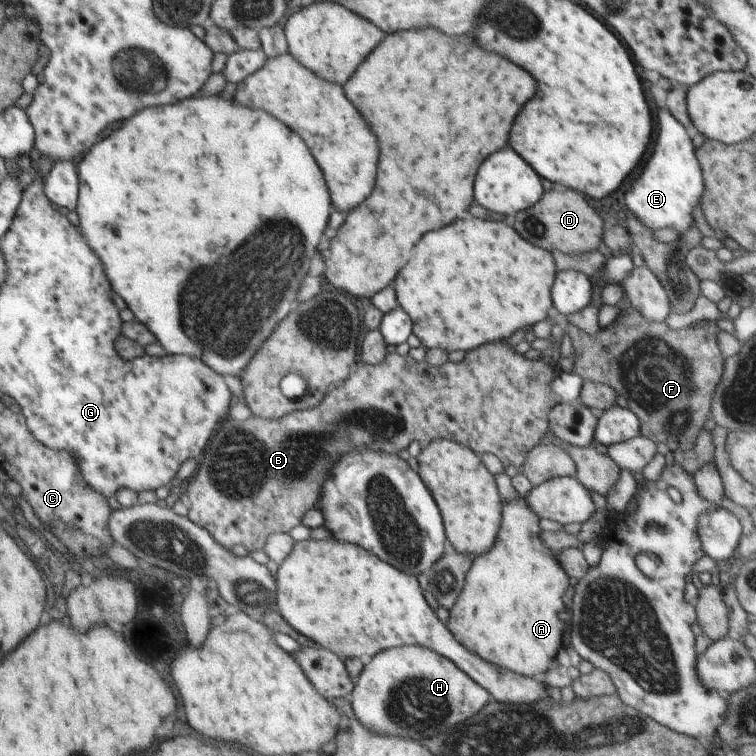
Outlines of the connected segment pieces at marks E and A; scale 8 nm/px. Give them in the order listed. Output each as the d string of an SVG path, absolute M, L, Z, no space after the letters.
M658 106L657 117L658 139L654 152L649 160L646 160L630 192L626 192L624 202L629 211L646 228L652 231L674 228L679 235L682 235L695 224L692 212L698 204L700 205L704 194L703 172L696 158L696 148L692 145L691 131L684 128L665 107Z
M519 495L512 502L504 502L502 498L502 524L496 535L492 548L477 556L468 570L464 588L456 604L449 610L446 625L454 635L458 644L473 652L489 664L529 677L542 676L544 672L556 665L556 656L563 646L562 637L566 624L560 618L564 612L562 594L570 586L569 576L562 570L550 548L540 540L540 519L528 506L526 497Z

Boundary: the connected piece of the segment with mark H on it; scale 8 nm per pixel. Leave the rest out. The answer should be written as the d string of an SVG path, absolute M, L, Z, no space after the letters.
M412 644L386 649L365 661L348 699L358 722L370 732L424 740L478 714L492 696L446 656Z

